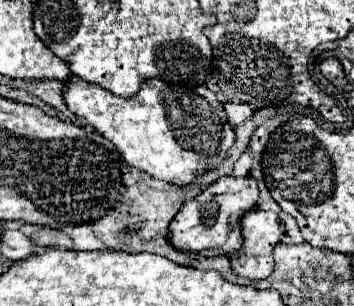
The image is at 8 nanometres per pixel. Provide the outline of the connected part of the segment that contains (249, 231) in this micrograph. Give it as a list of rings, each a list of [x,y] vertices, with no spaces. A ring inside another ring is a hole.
[[[250,210],[242,218],[242,248],[230,256],[232,272],[250,280],[268,278],[274,270],[272,250],[284,236],[276,212]]]

